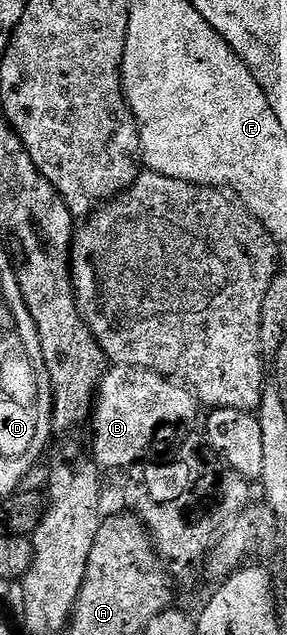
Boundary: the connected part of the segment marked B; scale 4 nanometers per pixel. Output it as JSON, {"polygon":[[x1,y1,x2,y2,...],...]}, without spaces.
{"polygon":[[118,365,109,368,100,380,100,389,90,418,90,456,101,470,128,469,148,449,163,425,184,425,196,417,196,394,186,385,149,369]]}

